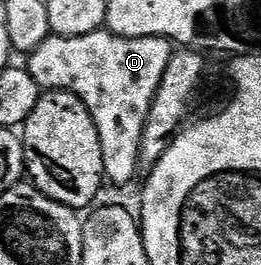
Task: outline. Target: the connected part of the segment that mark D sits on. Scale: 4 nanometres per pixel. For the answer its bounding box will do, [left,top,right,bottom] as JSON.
[25,30,173,184]

